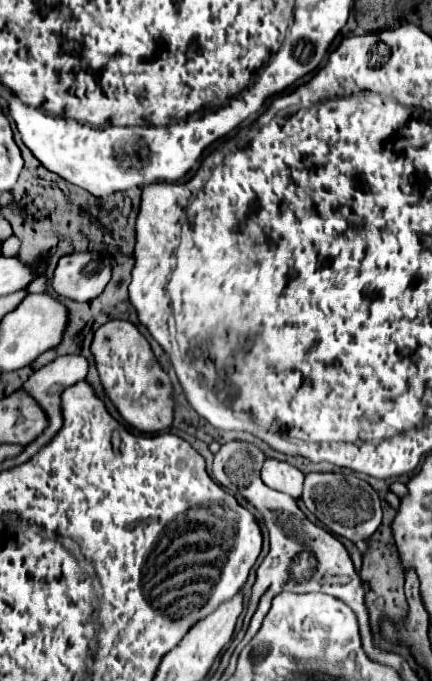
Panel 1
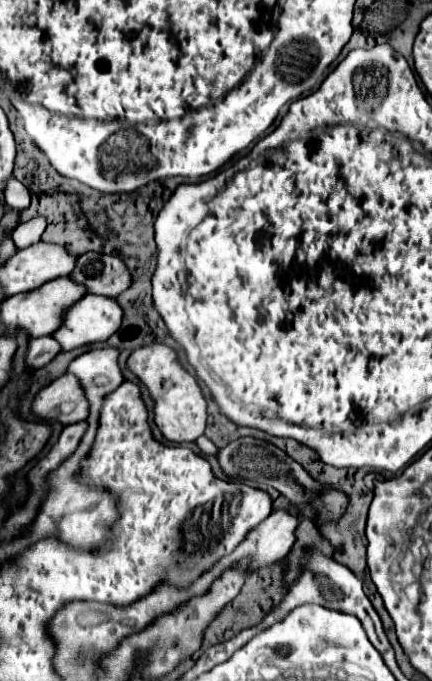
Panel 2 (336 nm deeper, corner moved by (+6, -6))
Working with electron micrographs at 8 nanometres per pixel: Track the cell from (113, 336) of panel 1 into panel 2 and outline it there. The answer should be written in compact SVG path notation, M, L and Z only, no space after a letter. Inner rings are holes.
M152 343L130 353L126 367L146 385L154 401L154 423L160 433L174 443L194 441L206 427L206 401L196 379L178 363L176 351L162 343Z

